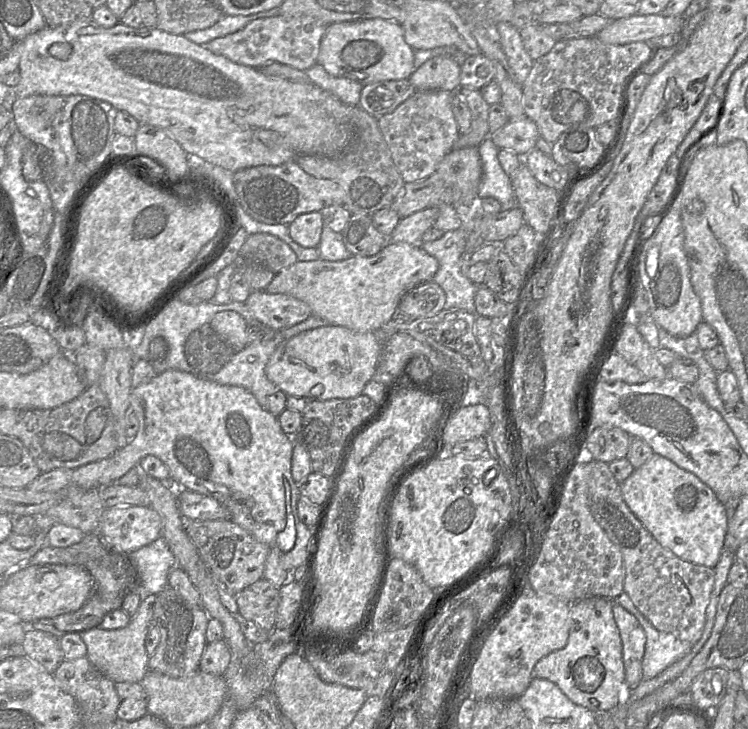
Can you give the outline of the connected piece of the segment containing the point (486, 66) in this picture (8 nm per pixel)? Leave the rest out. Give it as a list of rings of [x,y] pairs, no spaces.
[[[483,53],[469,56],[461,66],[459,88],[481,90],[495,75],[495,66]]]

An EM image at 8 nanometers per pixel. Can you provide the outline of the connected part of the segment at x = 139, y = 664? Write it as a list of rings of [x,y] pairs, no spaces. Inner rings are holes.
[[[143,594],[136,613],[130,617],[127,626],[119,629],[106,630],[100,626],[81,632],[81,638],[87,647],[86,657],[113,682],[138,682],[148,672],[149,654],[145,648],[145,639],[150,624],[153,622],[153,608],[156,595]]]

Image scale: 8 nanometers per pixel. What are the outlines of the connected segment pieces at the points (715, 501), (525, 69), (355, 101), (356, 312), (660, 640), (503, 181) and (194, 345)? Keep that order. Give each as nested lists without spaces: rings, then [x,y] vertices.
[[[654,453],[621,483],[623,499],[653,537],[682,560],[715,568],[724,549],[728,517],[724,504],[695,474]]]
[[[499,22],[496,28],[500,34],[500,45],[507,57],[508,64],[516,76],[516,80],[523,85],[527,79],[534,60],[524,48],[520,30],[510,22]]]
[[[316,63],[306,71],[310,82],[331,93],[349,106],[359,105],[362,84],[348,78],[330,75],[320,64]]]
[[[389,241],[374,256],[352,255],[342,261],[297,261],[276,273],[265,291],[270,294],[286,294],[302,300],[311,308],[312,315],[325,319],[330,325],[343,326],[360,333],[376,332],[392,319],[402,297],[414,287],[432,281],[438,269],[437,259],[421,246]]]
[[[623,592],[613,600],[617,600],[624,609],[631,613],[645,631],[646,645],[642,659],[643,680],[656,677],[691,651],[691,643],[682,641],[671,633],[656,629],[636,608],[627,593]]]
[[[490,137],[483,140],[477,148],[482,165],[482,177],[478,186],[478,201],[483,198],[495,198],[500,202],[502,211],[518,207],[512,178],[505,173],[498,159],[499,148],[493,143]]]
[[[204,324],[192,331],[184,346],[189,365],[199,373],[215,374],[229,362],[235,354],[234,349]]]

